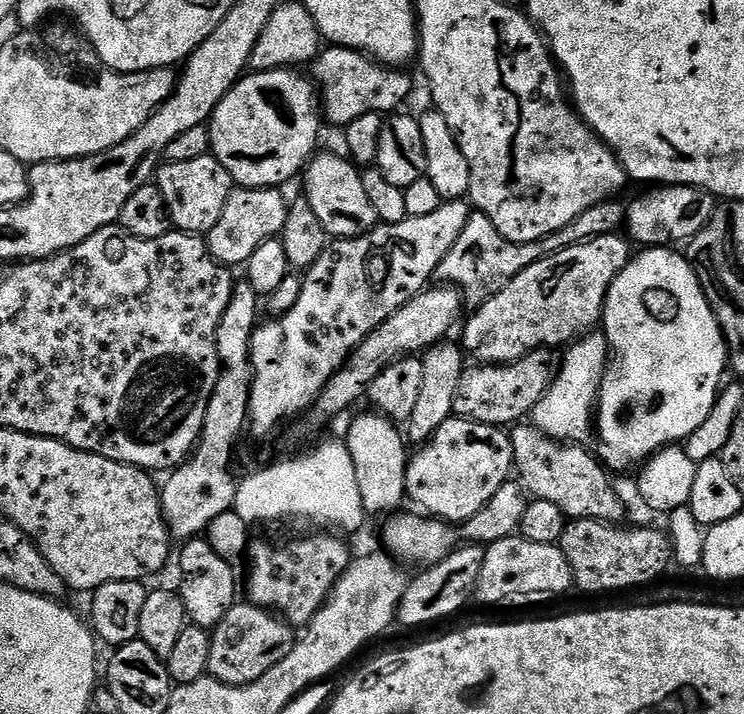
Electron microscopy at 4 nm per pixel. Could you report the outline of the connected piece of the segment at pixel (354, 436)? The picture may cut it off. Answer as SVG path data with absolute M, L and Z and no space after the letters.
M371 414L372 416L360 416L356 421L353 422L352 425L348 428L348 436L346 435L346 443L348 449L350 450L350 458L354 458L354 474L358 474L358 491L362 494L362 506L364 507L365 513L369 517L372 516L380 516L379 518L387 517L389 514L395 513L397 509L401 507L400 503L405 503L408 491L406 490L406 470L408 469L408 462L410 459L410 448L406 443L406 436L403 431L400 432L395 423L389 420L386 416L381 416L379 414Z

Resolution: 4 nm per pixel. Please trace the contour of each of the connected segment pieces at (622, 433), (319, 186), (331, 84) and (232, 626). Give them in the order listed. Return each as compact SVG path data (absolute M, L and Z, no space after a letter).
M671 247L667 248L644 248L637 251L628 265L614 278L610 290L606 294L604 303L604 315L602 317L602 331L604 339L608 341L608 350L610 359L608 365L604 367L604 377L600 380L600 394L596 397L596 406L594 409L594 432L598 437L600 435L599 459L605 468L613 473L620 472L623 468L628 468L631 464L639 465L647 461L649 457L660 451L661 448L679 445L687 440L694 430L706 422L706 417L710 415L710 410L714 406L718 393L721 391L722 383L720 379L726 373L728 362L728 346L724 342L724 335L720 329L720 323L714 318L714 312L710 310L710 304L704 296L702 286L692 269L692 263L688 261L687 255L678 253Z
M322 152L313 155L302 173L303 199L310 202L310 210L314 210L318 222L322 222L329 237L353 240L366 235L377 227L378 221L374 214L374 205L368 200L366 190L362 187L361 169L347 155L335 156L332 152Z
M335 46L325 47L310 65L310 76L322 101L323 119L327 123L329 120L337 130L347 128L354 118L362 118L362 114L395 113L399 109L396 107L412 92L412 80L404 72L407 71L393 70L352 48Z
M251 602L233 604L226 618L211 629L207 675L235 688L258 682L262 674L274 670L274 666L278 666L278 662L282 662L282 658L290 655L295 648L298 636L292 632L295 632L293 625L267 608L260 608Z

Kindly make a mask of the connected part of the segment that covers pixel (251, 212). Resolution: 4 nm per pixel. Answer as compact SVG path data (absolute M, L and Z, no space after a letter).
M237 187L233 190L226 202L226 210L222 210L222 218L218 218L218 226L206 233L210 254L219 264L247 265L250 254L254 254L262 242L279 237L280 231L286 226L289 205L282 193L274 188Z

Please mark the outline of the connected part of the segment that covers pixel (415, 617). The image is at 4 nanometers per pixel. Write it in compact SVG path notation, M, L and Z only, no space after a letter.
M460 546L445 560L427 565L421 571L424 572L421 576L413 575L408 581L408 588L402 594L400 605L396 607L396 620L408 628L420 628L423 624L432 624L435 620L444 620L447 616L454 615L467 600L473 599L483 557L483 547Z

